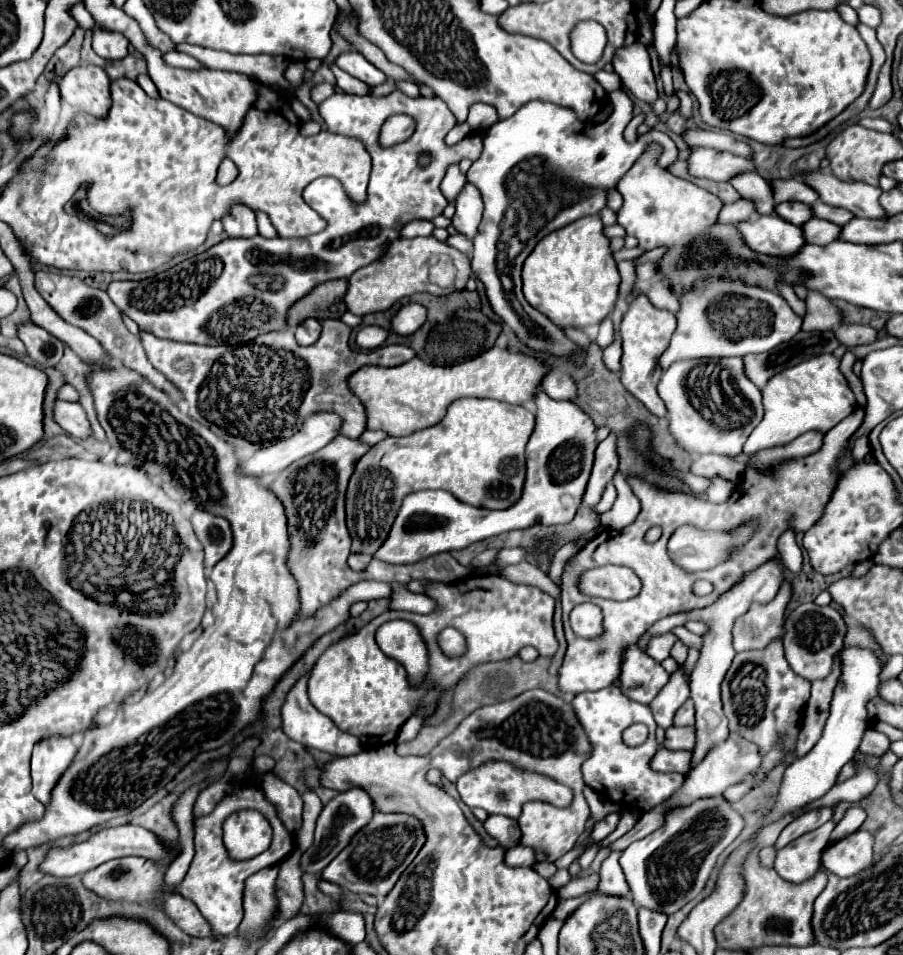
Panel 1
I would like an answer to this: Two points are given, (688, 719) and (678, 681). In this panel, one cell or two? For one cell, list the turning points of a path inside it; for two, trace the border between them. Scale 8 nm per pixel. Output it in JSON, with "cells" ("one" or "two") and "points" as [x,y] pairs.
{"cells":"two","points":[[673,726],[673,720],[676,711],[690,698]]}

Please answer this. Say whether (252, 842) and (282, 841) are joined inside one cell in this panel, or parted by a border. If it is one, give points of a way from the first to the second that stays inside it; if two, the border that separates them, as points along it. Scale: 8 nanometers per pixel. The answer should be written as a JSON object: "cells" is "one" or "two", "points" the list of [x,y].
{"cells":"two","points":[[225,845],[228,853],[237,860],[251,859],[267,851],[272,842],[273,829],[270,824],[270,817],[264,815]]}

